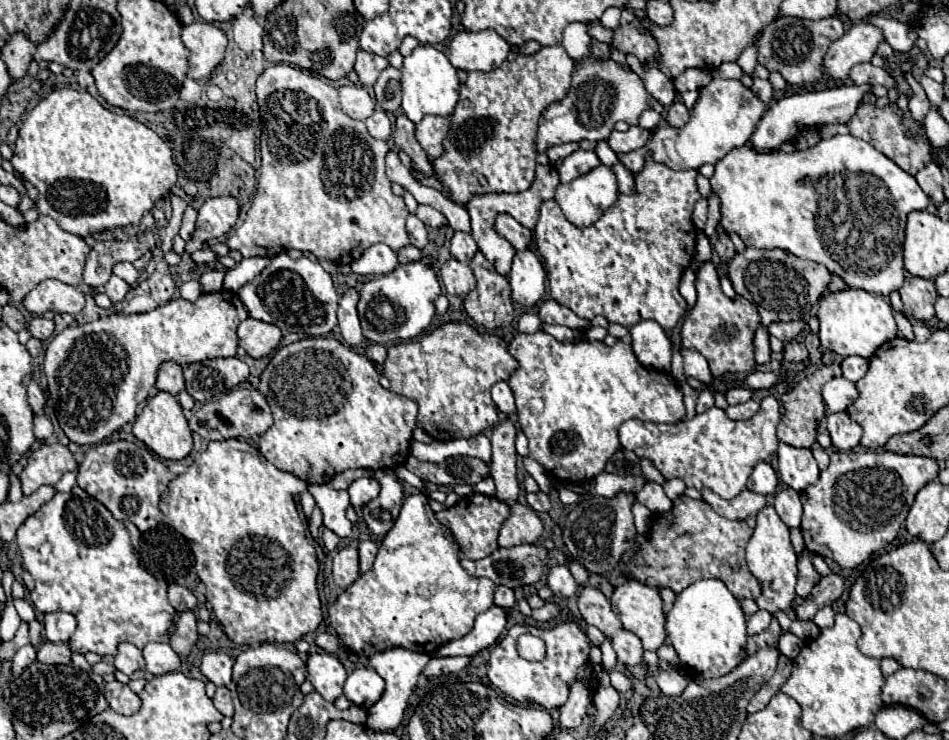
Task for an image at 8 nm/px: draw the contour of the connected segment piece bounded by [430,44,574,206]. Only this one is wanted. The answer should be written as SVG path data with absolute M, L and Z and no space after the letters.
M556 46L540 48L534 56L520 56L514 62L502 62L490 72L470 72L468 80L460 88L460 100L452 114L452 124L442 140L444 154L430 160L436 180L448 190L450 198L458 204L466 204L466 194L488 194L488 192L524 192L534 182L536 168L536 124L538 116L552 104L558 102L570 88L574 72L574 60L568 58L566 50Z

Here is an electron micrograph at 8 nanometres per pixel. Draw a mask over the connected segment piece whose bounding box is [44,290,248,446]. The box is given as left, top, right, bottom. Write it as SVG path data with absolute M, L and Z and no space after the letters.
M220 290L210 294L200 294L196 302L186 302L182 298L168 302L146 314L118 316L110 314L90 324L62 330L46 348L44 372L48 378L48 394L52 398L56 418L64 434L74 444L100 444L124 424L134 422L138 406L148 398L148 390L156 382L156 370L162 362L174 360L180 366L202 362L208 358L226 358L236 356L238 336L236 328L242 320L248 318L244 304L234 292Z

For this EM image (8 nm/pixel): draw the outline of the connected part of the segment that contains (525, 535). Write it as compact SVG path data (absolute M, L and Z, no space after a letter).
M514 504L510 508L510 516L500 528L498 544L504 548L516 546L516 544L534 544L542 536L542 522L536 516L536 512L530 506Z

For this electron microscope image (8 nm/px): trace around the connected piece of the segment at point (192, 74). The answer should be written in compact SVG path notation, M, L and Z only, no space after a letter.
M196 20L184 26L182 40L190 50L188 78L204 80L224 60L228 38L226 38L226 32L212 22Z

